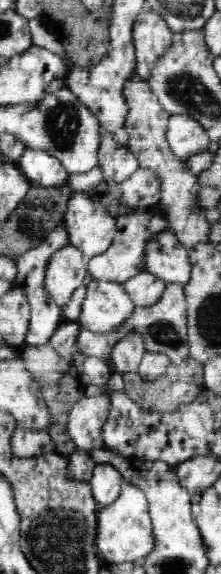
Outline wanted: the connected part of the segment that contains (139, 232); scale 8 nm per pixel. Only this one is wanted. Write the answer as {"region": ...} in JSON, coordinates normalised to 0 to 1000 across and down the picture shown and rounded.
{"region":[[[674,362],[643,373],[606,376],[552,376],[529,382],[529,399],[498,429],[452,443],[430,443],[385,455],[385,476],[416,484],[416,490],[561,491],[575,484],[633,474],[652,474],[647,458],[647,425],[656,418],[701,404],[738,399],[760,385],[747,376],[706,373]]]}

